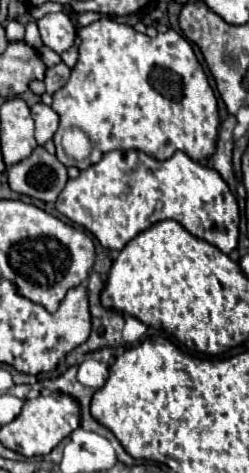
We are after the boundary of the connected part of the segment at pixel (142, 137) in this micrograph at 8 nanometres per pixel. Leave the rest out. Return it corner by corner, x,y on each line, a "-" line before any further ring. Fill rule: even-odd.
96,20
90,26
78,32
82,38
78,46
78,62
72,68
70,80
52,96
52,108
60,116
58,132
54,134
56,156
66,166
76,166
78,170
86,170
88,166
100,162
100,158
112,150
142,150
154,160
168,160
176,150
188,154
194,162
206,162
216,150
218,136
218,100
210,82
200,66
192,44
172,28
156,38
136,32
132,26
118,24
112,20
-
66,128
80,128
88,134
92,142
92,154
76,162
68,158
60,146
62,132

